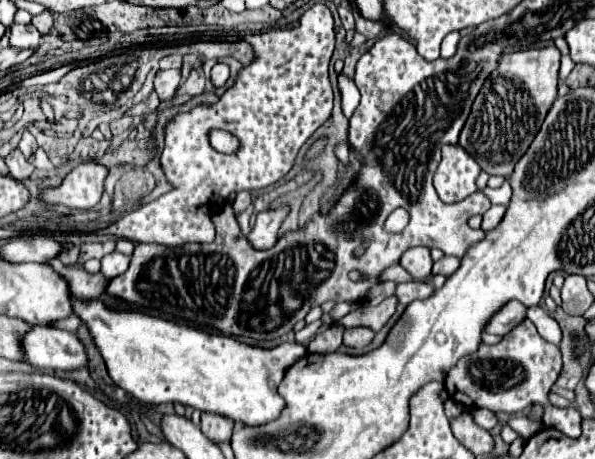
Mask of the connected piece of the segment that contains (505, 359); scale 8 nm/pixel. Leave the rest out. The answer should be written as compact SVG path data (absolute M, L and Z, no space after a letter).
M523 320L507 336L503 336L499 344L481 344L475 354L461 358L447 374L445 388L449 396L463 406L515 414L531 404L545 404L561 368L563 360L559 348L545 342L531 320Z

